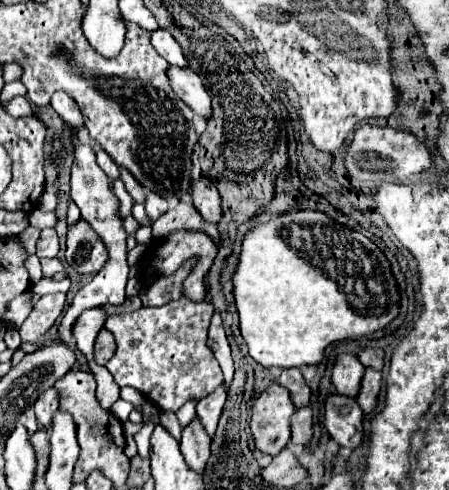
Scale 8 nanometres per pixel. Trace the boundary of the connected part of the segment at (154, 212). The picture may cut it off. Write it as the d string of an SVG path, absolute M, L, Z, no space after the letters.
M149 193L147 195L147 201L145 201L145 209L147 209L147 215L151 217L151 221L159 219L163 213L167 213L167 201L155 193Z

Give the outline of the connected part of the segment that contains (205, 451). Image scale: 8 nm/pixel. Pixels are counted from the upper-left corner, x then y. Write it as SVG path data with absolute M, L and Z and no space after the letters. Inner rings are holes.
M195 417L187 427L183 427L181 451L183 451L183 457L187 459L187 465L193 471L203 473L205 463L209 459L209 445L211 445L211 437L203 429L199 417Z

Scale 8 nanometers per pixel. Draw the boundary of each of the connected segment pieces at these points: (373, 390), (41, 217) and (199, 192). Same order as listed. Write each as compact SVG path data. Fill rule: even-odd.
M365 369L361 391L359 391L359 397L357 397L357 403L361 405L365 415L369 415L375 409L379 393L381 393L381 373Z
M33 209L33 211L29 213L29 223L31 223L33 227L39 227L39 229L55 227L57 217L55 217L55 213L43 213L43 211L39 211L39 209Z
M199 177L191 185L191 195L193 195L195 209L201 213L201 217L205 221L217 225L221 221L223 209L221 209L221 195L213 187L213 183L209 179L205 179L205 177Z

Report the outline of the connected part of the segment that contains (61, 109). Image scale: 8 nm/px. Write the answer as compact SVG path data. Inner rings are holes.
M59 91L57 95L53 95L53 101L51 101L51 105L53 105L53 109L57 111L57 115L59 115L63 121L71 123L75 129L79 129L79 127L81 127L81 123L83 123L83 117L81 117L79 105L75 103L75 99L73 99L69 93L65 93L65 91Z

